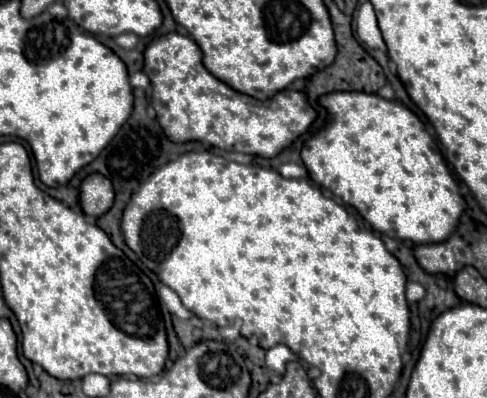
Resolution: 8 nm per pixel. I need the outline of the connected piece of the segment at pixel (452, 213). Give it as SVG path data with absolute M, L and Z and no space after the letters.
M330 92L320 96L318 102L328 110L330 122L320 132L312 134L302 146L300 156L308 168L308 176L344 204L354 206L376 232L396 240L410 240L414 244L434 244L446 240L456 228L466 202L460 196L458 184L448 172L444 158L432 148L432 138L422 120L402 102L386 100L378 94Z

